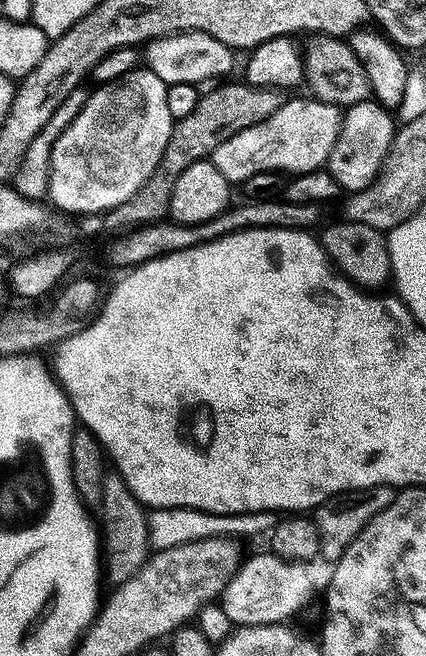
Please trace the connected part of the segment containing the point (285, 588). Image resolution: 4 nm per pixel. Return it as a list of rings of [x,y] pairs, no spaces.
[[[271,554],[241,563],[222,597],[226,617],[236,628],[287,625],[316,596],[316,584],[308,571],[309,565],[294,564]]]

